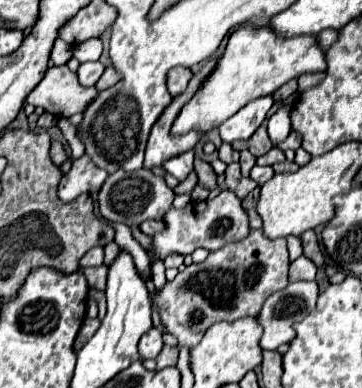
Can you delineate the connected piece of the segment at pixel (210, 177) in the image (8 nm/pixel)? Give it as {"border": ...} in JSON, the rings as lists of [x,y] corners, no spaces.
{"border":[[[195,160],[195,172],[199,174],[199,186],[207,188],[207,190],[215,190],[217,188],[217,174],[213,172],[211,164],[207,164],[205,160]]]}

